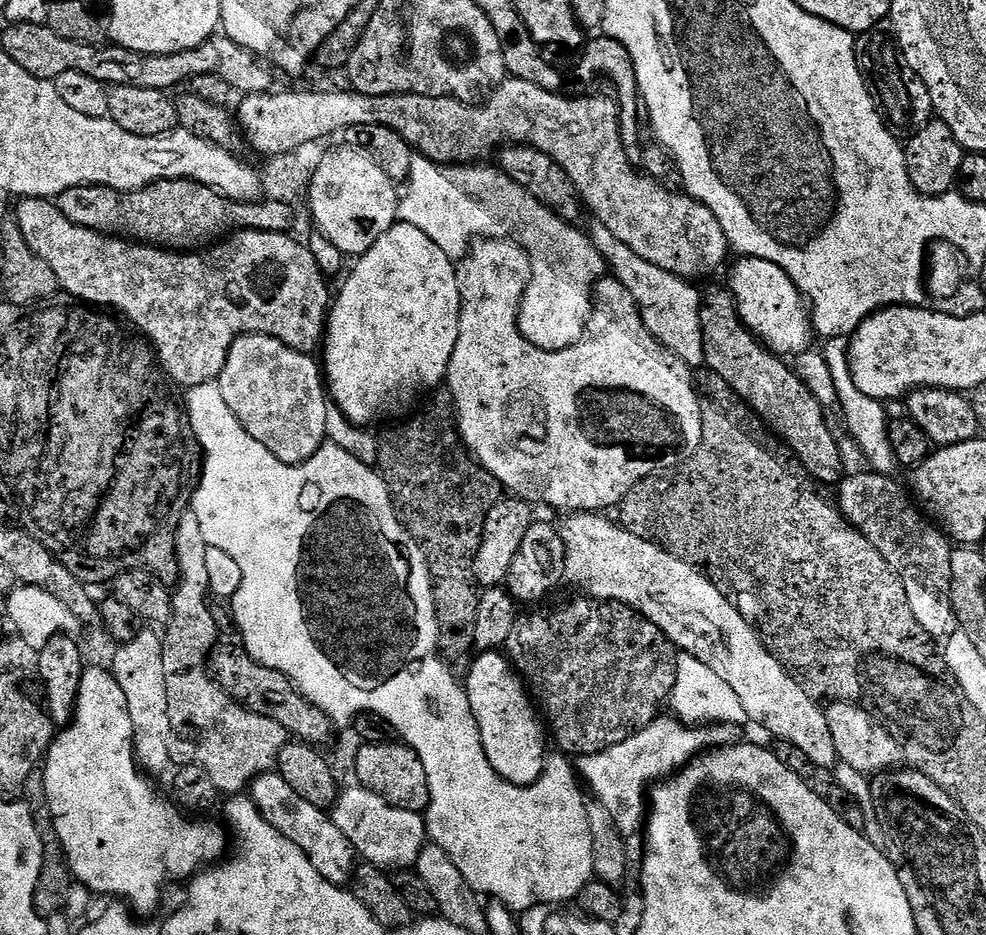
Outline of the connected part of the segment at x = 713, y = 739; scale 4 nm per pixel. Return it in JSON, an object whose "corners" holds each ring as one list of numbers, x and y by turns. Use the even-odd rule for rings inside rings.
{"corners":[[668,715,657,716,654,722,650,722,650,726,635,732,618,746,608,748,605,752,593,752,579,757,581,774,588,779,597,798,612,811,617,824,615,827,624,836,639,832,645,827,646,793,653,785,675,776,697,756,725,743,724,736,720,733,723,731,719,727,689,726,683,719]]}

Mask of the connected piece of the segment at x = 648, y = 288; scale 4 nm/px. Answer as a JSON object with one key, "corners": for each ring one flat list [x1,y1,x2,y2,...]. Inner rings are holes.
{"corners":[[627,246,617,247,617,252,610,256,616,263,615,279,621,280,630,290,636,303,642,309,642,315,652,330,653,336,665,348,676,353,685,364,697,366,706,360,706,320,702,315,702,300,691,288,689,281,683,276,675,276,672,272,651,264]]}

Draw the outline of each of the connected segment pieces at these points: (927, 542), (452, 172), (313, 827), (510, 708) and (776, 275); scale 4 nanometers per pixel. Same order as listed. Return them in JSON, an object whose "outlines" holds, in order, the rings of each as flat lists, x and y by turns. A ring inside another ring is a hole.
{"outlines":[[[868,472,864,474,856,474,854,476,849,475,841,481,839,485,840,488,840,500,838,496,838,502,841,508,841,511,844,513,848,519,853,521,853,524,866,536,873,546,878,549,880,553,888,560,888,564,891,568,899,574,901,581,905,583,904,589,907,592,907,596,911,600,911,610,914,612,914,616,918,618,919,625,922,626,928,634,932,636,935,640,947,640,949,637,953,636,956,631,959,631,960,623,959,616,956,613,955,607,955,596,952,593,953,590,953,562,954,562,954,553,952,553,953,545,949,540,949,537,945,534,944,530,938,527,931,519,923,520,922,514,923,511,917,506,917,503,913,502,906,496,903,496,899,486,890,478,882,476,880,474,870,474]],[[417,158,412,163,412,175,407,181,406,187,408,187,408,193,403,193,400,201,400,215,399,219,403,223,409,224,410,226,418,226,418,230,422,230,426,233,429,238,437,244,446,253,447,256,455,257,456,252,467,253,469,249,473,247,474,242,479,241,481,238,485,240,506,240,509,238,515,238,519,243,523,244,528,249,529,253,533,257,540,256,540,264,544,268,540,268,536,272,536,281,529,283,526,288,526,301,528,300,528,312,526,308,526,323,523,325,524,337,530,341,534,346,538,346,542,350,550,350,551,352,557,352,558,350,566,350,570,346,580,343,581,340,585,339,589,335,590,325,594,320,594,289,598,281,605,275,604,272,604,260,606,264,606,256,603,256,598,249,592,245,592,240,588,236,583,236,582,233,576,229,575,223,564,220,563,217,557,212,553,212,543,200,532,195,527,188,512,179,507,172,501,170,499,167,496,168,484,168,483,163,473,162,470,164,457,164,455,166,450,164,438,164,434,160,427,158]],[[278,772,262,775,253,781,250,794,264,813,265,819,269,819,284,837,302,849,320,873,333,884,342,886,349,883,354,872,354,862,358,860,358,851,325,809,308,802]],[[484,650,473,662,472,673,468,676,468,682,466,680,470,706,481,730,485,752,497,773,510,783,525,786,537,784,546,771,546,757,549,755,544,745,546,728,525,681,516,671,513,661,502,653,500,650]],[[741,257,738,262,732,272,730,290,736,298,737,312,743,323,759,337,765,347,771,349,776,355,790,358,806,353,811,348,814,338,816,339,814,320,807,299,794,283,789,273,776,263,768,262,766,259]]]}

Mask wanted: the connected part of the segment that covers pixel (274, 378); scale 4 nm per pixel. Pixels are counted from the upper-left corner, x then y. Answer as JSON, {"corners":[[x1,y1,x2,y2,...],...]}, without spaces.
{"corners":[[249,332,230,350,218,383,240,424,287,464,305,464,329,439,330,392,321,365,276,336]]}

